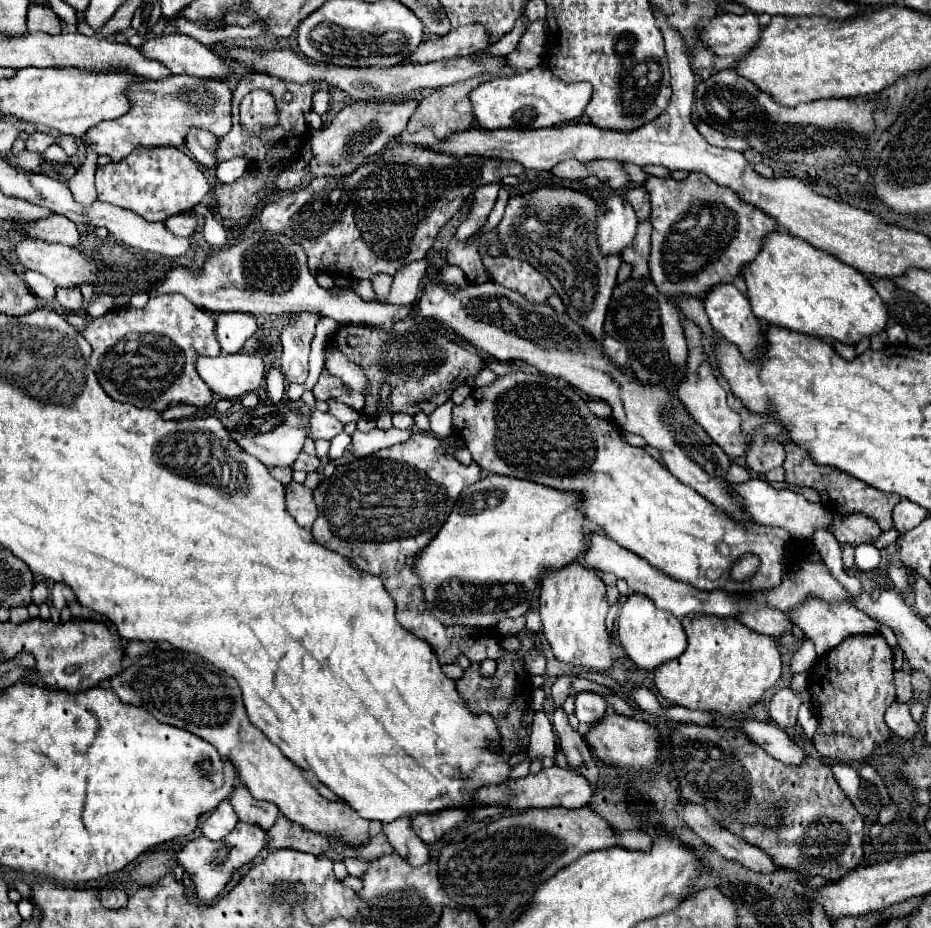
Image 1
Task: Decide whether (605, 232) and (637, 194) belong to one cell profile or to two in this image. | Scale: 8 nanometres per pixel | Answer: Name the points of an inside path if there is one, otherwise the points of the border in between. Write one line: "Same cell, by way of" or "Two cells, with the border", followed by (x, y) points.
Two cells, with the border (618, 192), (634, 208), (636, 217), (638, 218), (639, 222)

